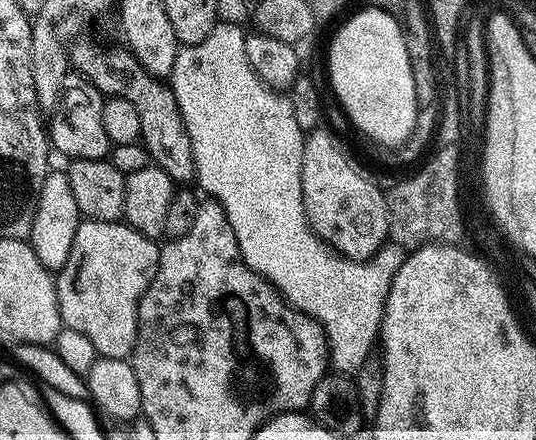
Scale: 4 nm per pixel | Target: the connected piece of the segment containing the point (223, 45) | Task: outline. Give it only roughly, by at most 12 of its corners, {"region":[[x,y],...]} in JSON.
{"region":[[215,23],[168,77],[238,254],[356,373],[408,251],[310,228],[289,98]]}

